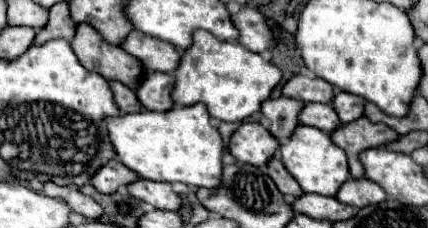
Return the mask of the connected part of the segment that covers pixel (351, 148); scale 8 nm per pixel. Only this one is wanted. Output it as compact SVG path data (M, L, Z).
M365 116L361 120L355 120L351 124L341 126L331 134L331 140L347 152L349 158L349 168L351 168L351 178L363 178L365 168L359 160L359 154L367 148L377 148L383 144L389 144L397 140L399 134L391 130L387 124L373 124Z

